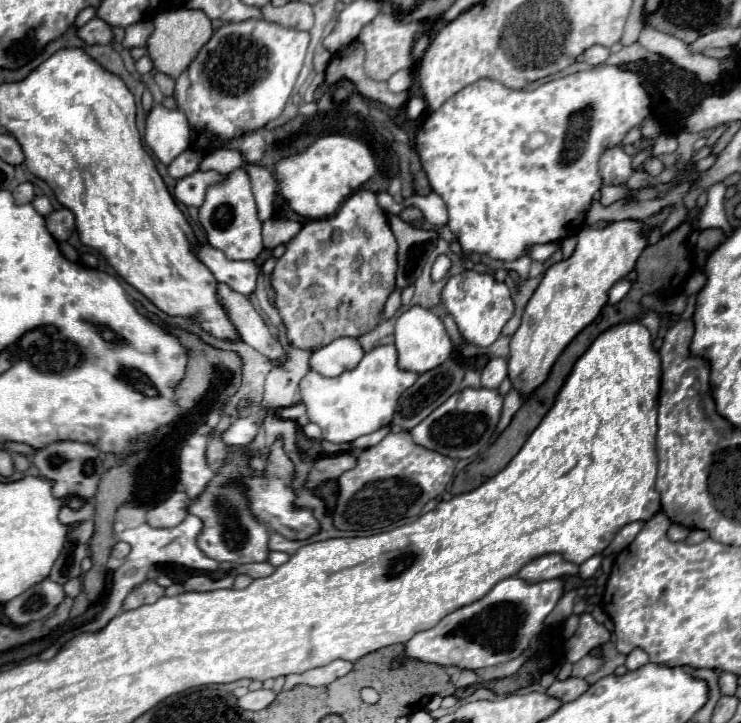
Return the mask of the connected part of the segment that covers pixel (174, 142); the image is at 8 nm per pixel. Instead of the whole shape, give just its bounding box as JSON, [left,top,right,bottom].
[145,106,191,164]

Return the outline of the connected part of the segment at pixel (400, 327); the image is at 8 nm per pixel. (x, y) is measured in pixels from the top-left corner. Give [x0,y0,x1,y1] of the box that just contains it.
[395,306,453,374]

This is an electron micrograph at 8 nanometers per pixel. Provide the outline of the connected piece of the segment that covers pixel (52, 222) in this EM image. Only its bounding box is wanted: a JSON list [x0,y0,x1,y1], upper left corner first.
[45,208,75,242]

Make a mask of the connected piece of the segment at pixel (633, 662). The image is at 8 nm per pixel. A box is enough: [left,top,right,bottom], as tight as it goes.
[625,650,649,670]

